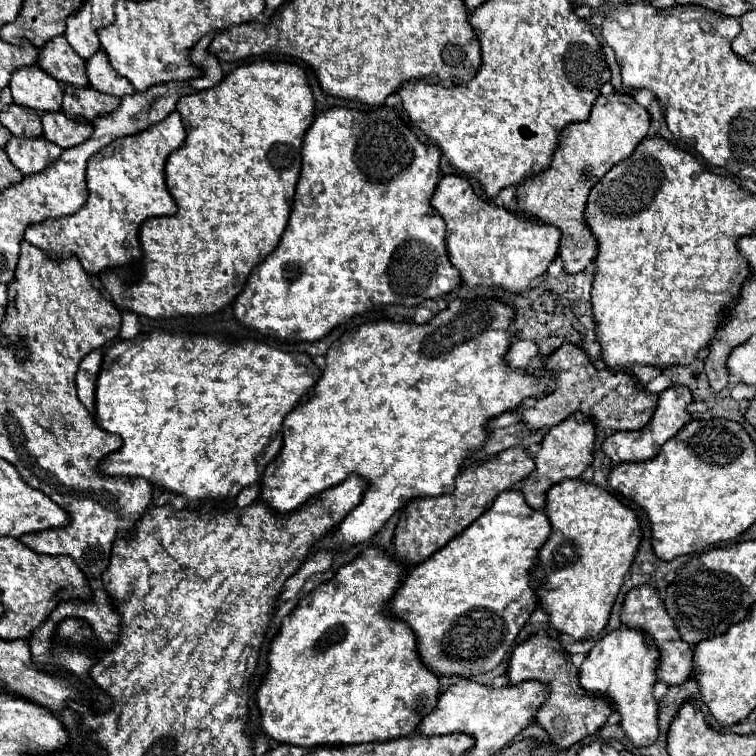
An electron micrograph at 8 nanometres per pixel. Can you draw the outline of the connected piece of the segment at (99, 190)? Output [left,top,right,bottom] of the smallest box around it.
[25,112,185,276]

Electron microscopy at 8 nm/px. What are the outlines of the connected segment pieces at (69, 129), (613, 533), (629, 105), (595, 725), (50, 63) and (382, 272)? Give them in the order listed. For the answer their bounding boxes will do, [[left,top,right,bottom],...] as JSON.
[[41,112,93,150],[533,480,643,640],[515,92,649,272],[507,630,613,748],[39,36,89,88],[235,106,461,342]]

